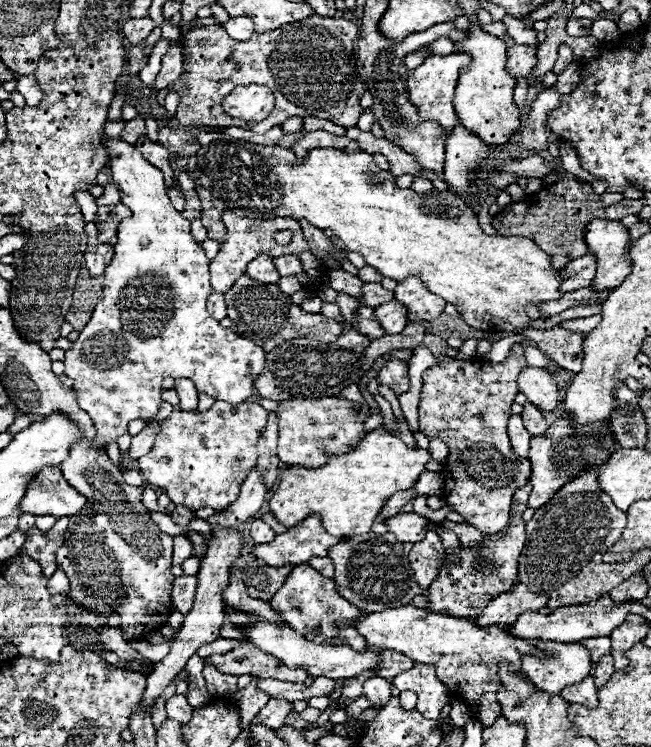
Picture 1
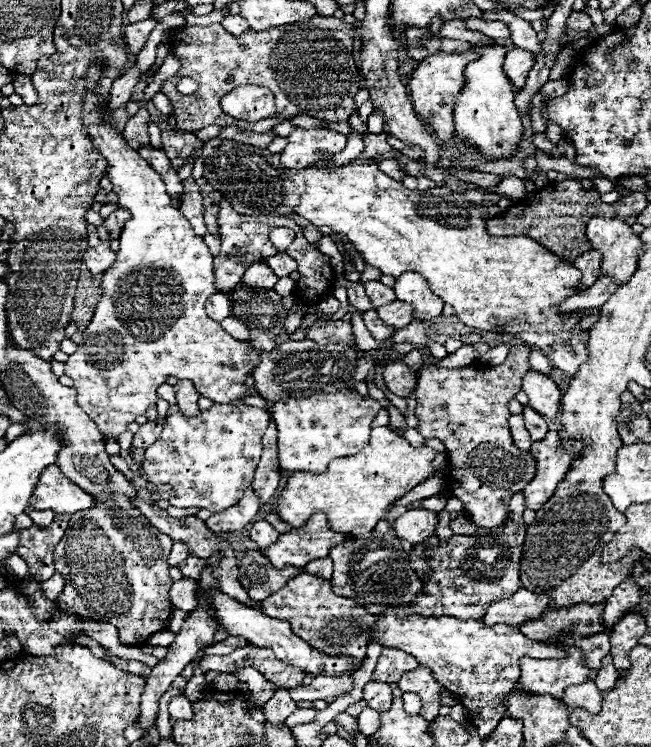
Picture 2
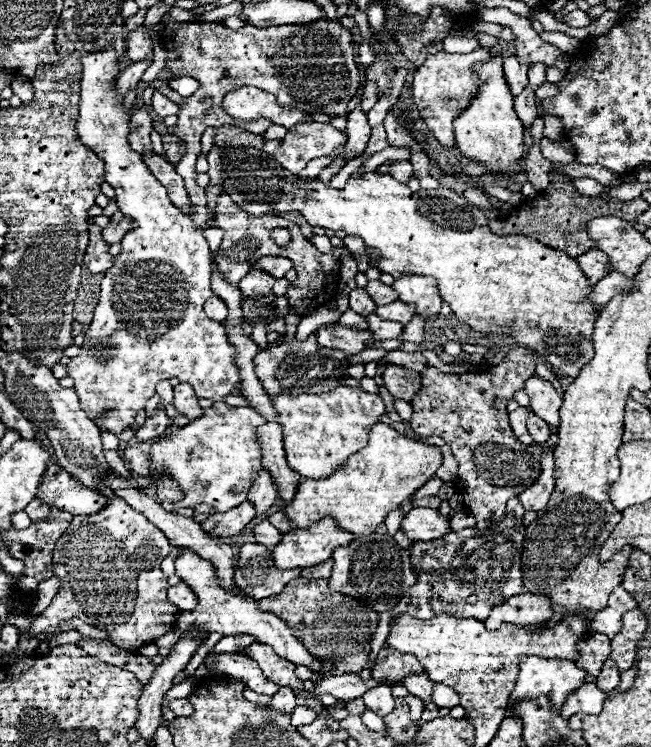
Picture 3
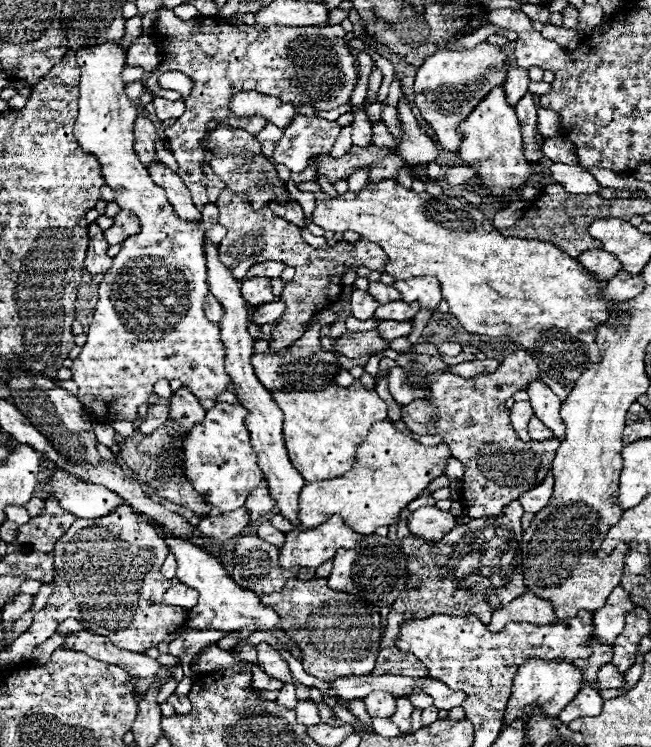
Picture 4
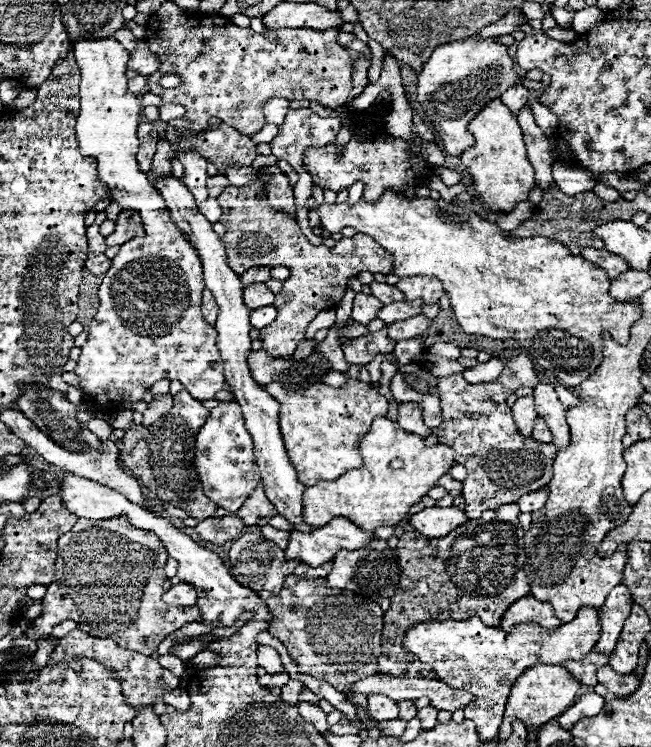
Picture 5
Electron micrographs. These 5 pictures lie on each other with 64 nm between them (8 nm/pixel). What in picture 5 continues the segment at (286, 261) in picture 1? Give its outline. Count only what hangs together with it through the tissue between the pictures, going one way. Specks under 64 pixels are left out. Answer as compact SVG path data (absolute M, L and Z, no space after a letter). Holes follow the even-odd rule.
M256 266L256 268L246 270L246 272L240 276L240 280L242 280L244 286L248 286L248 284L252 284L252 282L266 282L266 280L272 278L270 272L272 272L270 266Z

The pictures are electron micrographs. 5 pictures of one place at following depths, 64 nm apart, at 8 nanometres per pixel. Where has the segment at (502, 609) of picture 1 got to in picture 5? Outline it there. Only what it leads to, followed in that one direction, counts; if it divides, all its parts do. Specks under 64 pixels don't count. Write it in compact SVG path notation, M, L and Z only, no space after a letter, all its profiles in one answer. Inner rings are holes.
M532 594L516 600L504 614L502 620L498 624L500 630L508 630L512 628L512 624L522 624L522 622L536 622L544 628L556 628L562 622L554 616L552 606L544 604L540 600L536 600Z

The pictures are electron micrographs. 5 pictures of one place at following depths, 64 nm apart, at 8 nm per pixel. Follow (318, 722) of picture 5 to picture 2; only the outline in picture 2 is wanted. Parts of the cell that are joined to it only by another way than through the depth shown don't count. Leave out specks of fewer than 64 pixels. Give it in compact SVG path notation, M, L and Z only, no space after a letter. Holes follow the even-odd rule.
M296 708L296 712L292 712L292 716L288 716L286 720L286 726L296 726L296 724L302 724L302 722L312 722L316 716L316 710L314 708Z

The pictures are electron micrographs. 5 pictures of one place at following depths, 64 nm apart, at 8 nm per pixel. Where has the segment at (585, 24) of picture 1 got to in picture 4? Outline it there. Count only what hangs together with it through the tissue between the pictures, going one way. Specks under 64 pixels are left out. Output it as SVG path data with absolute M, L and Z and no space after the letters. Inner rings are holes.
M568 6L568 8L562 10L562 14L564 14L562 26L564 26L564 28L570 28L570 30L576 30L576 28L578 28L578 8Z

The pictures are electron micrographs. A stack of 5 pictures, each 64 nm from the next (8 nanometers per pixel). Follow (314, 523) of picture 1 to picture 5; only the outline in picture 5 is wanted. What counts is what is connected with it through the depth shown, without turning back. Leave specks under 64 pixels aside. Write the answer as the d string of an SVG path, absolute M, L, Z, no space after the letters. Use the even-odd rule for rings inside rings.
M336 516L330 524L312 532L290 532L288 546L284 550L286 560L298 560L312 568L318 568L332 560L338 550L364 548L372 538L372 532L360 530L344 516Z

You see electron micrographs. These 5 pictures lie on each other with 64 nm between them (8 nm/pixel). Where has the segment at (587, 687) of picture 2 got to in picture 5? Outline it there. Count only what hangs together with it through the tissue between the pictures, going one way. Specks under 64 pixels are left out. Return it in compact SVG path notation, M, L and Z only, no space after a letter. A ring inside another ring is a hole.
M586 692L586 694L582 694L582 696L572 704L572 708L568 708L568 710L558 718L558 722L560 722L562 728L570 730L572 724L576 724L578 720L596 716L596 714L602 710L604 702L606 702L606 700L604 700L602 696L598 696L596 692Z

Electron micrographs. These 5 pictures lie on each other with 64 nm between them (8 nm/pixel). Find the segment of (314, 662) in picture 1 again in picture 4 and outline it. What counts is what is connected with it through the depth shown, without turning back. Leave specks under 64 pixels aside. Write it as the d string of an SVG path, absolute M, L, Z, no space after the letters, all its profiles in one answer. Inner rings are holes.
M160 530L160 534L166 538L170 552L176 556L176 562L178 562L176 578L198 592L198 604L188 612L184 626L190 626L196 630L222 630L222 632L238 632L246 626L256 626L258 632L272 634L282 644L282 648L290 652L290 656L294 656L296 660L302 658L302 650L296 648L296 644L288 638L288 632L278 628L280 616L276 616L272 608L264 608L264 604L260 604L260 598L254 592L240 588L230 578L228 570L220 564L220 560L216 560L214 556L208 556L206 552L200 552L200 548L196 548L194 544L168 536L164 530Z

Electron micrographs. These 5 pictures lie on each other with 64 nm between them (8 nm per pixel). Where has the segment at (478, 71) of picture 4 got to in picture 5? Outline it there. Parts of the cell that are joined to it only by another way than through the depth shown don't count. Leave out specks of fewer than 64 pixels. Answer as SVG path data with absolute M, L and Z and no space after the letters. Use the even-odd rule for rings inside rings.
M456 40L438 46L434 54L424 62L416 84L416 102L422 108L424 118L436 128L442 138L444 152L460 156L464 148L472 146L472 134L466 130L468 120L488 104L488 100L500 96L512 84L518 82L508 48L492 40Z

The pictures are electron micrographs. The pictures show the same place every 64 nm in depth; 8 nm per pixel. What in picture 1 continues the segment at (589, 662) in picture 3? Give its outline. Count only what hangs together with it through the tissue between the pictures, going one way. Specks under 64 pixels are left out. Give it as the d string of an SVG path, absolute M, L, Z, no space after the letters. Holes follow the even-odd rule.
M602 636L600 640L580 640L580 644L590 650L594 664L596 664L596 660L600 660L600 656L610 652L610 640L606 636Z

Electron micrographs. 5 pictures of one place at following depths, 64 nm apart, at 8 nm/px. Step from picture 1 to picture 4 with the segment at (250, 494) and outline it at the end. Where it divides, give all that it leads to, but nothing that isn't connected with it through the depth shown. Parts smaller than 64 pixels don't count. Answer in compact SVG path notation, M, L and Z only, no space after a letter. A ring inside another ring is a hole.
M238 508L234 512L226 512L226 514L220 514L220 516L206 516L198 524L198 530L206 538L216 538L216 540L234 538L244 530L244 526L248 526L248 522L250 522L248 514L250 514L248 510Z

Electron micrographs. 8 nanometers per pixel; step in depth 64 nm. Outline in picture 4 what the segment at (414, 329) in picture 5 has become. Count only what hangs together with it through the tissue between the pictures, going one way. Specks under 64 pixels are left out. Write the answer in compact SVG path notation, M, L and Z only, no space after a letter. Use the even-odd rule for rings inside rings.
M376 320L376 330L378 330L380 338L392 342L392 340L396 340L400 336L406 338L410 334L410 330L412 330L412 322L396 324L396 320Z

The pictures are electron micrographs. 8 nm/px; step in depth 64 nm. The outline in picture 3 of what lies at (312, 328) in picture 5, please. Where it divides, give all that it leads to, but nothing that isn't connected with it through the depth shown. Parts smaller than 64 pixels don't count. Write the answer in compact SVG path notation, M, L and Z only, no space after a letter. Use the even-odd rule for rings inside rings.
M314 336L306 340L286 340L270 350L262 350L254 358L254 372L264 386L264 392L274 398L278 394L322 394L340 386L348 378L348 354L336 348L322 348Z

